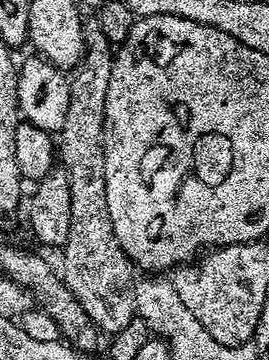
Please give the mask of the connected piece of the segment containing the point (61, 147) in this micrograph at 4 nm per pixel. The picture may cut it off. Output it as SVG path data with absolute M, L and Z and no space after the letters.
M83 18L82 36L86 42L82 62L69 76L68 114L64 129L56 135L56 155L61 170L68 173L68 189L72 189L72 230L60 251L60 274L94 326L109 337L120 333L136 317L136 268L112 233L104 185L104 105L115 52L104 33L100 33L97 18Z

